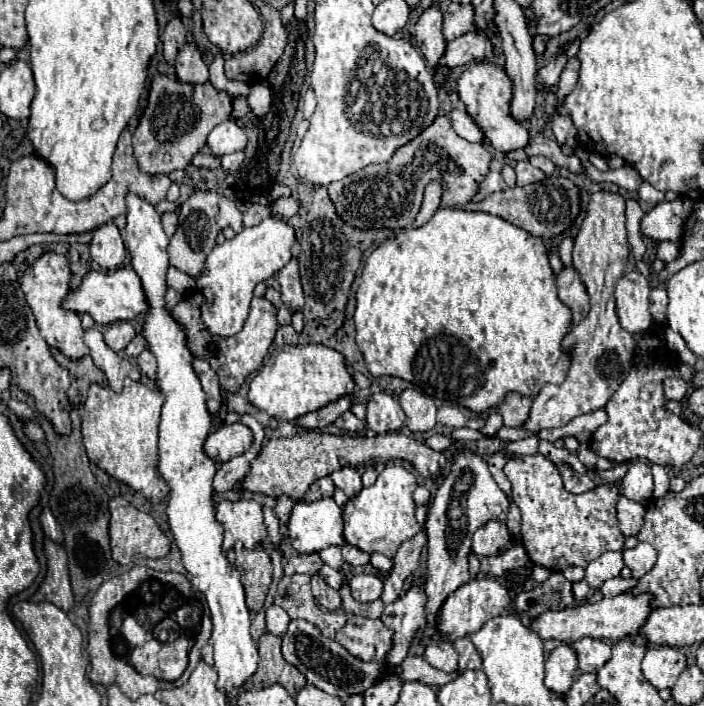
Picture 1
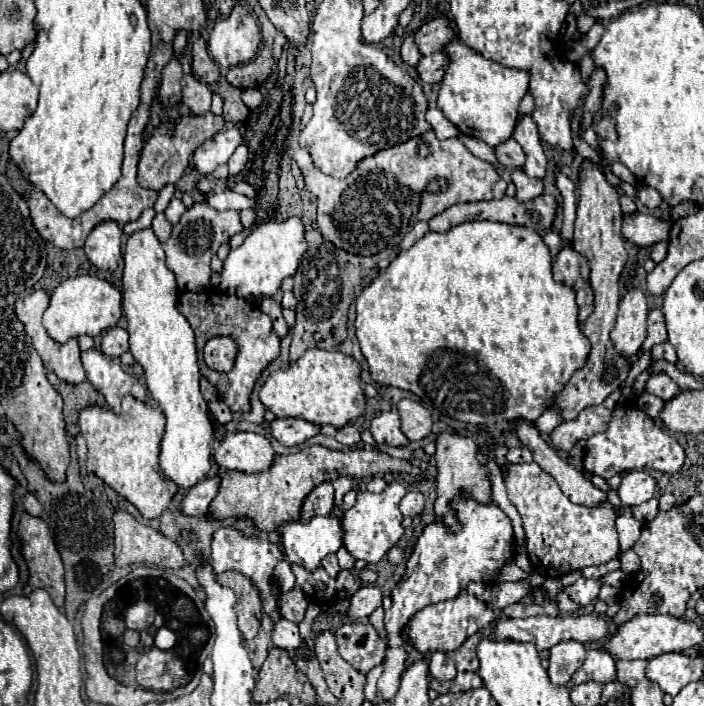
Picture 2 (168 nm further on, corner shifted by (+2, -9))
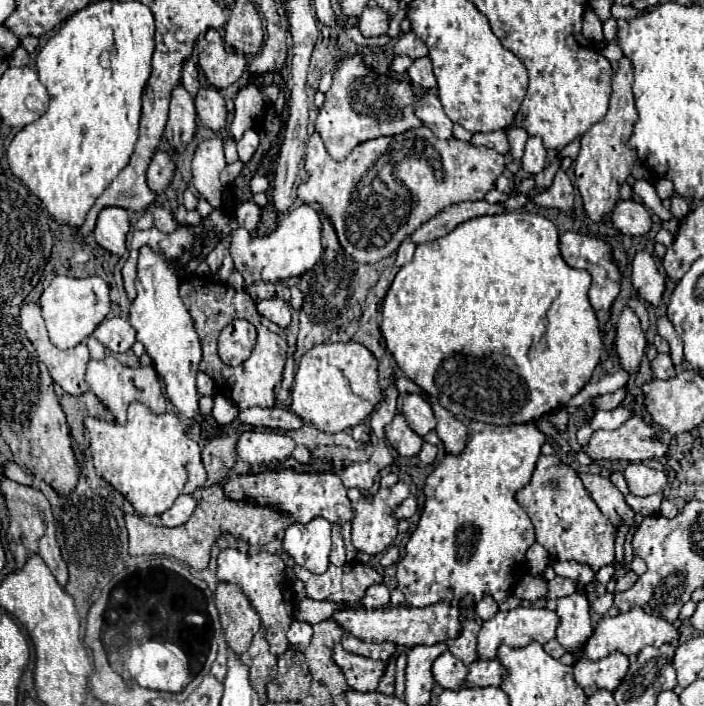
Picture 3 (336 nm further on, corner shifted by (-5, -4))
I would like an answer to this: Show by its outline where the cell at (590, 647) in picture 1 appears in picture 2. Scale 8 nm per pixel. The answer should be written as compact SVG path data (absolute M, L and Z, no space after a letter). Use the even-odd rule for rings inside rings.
M590 648L588 656L582 664L582 668L578 672L574 672L572 676L572 684L584 684L584 682L598 682L598 684L608 684L612 680L616 680L616 666L614 666L614 658L604 652L604 650L596 650Z

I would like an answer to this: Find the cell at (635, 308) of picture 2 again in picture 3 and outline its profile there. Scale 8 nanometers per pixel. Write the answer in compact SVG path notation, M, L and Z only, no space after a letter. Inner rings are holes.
M625 307L619 321L617 321L617 335L615 335L615 349L621 359L621 367L629 373L635 373L639 367L641 357L645 355L645 333L641 329L641 321L633 309Z

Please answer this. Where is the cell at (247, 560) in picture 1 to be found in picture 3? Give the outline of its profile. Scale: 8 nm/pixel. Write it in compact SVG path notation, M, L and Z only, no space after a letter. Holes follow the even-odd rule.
M221 581L215 589L215 605L221 615L227 645L235 653L245 653L253 641L253 635L261 629L261 619L251 601L235 583Z

